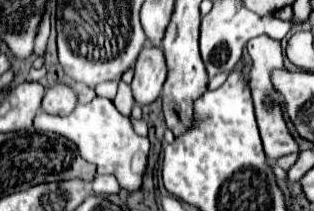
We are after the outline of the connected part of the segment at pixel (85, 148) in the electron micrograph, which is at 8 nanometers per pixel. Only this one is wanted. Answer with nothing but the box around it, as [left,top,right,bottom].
[34,96,150,192]

